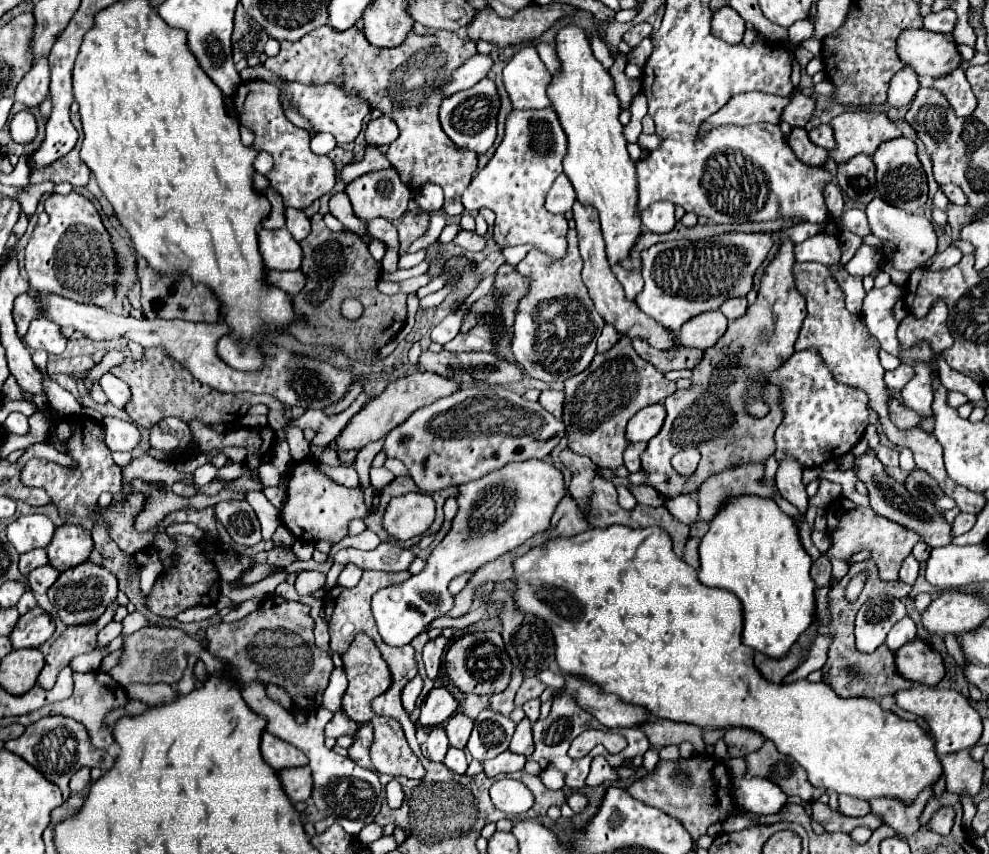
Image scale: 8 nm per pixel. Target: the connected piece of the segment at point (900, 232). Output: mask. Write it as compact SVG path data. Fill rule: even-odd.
M873 199L867 205L867 217L869 217L869 225L871 225L873 235L877 235L877 231L881 231L879 237L887 243L883 247L883 253L885 253L887 261L891 261L897 269L915 271L917 267L921 267L925 261L929 261L935 255L937 235L933 231L931 221L927 221L923 215L913 215L913 213L907 213L903 209L893 207L893 205L887 205L885 201Z

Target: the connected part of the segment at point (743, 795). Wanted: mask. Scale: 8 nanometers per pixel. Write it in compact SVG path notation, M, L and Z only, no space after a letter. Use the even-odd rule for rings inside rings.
M743 777L731 781L731 795L743 810L755 815L773 815L787 805L787 795L763 777Z

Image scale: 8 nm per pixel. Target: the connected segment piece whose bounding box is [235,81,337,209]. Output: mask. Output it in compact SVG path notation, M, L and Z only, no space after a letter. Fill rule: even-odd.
M265 81L243 83L235 93L235 109L239 123L255 133L253 147L257 151L267 151L273 157L273 169L265 177L269 179L269 185L281 193L285 207L305 209L315 199L327 195L335 187L335 163L327 155L311 153L309 133L287 121L279 101L279 89L275 85L269 85Z

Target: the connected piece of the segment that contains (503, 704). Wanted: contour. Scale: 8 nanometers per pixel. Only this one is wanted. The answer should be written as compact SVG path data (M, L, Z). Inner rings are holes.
M513 669L513 677L511 677L509 687L507 687L503 693L497 693L497 695L491 697L491 709L497 711L497 713L501 713L501 715L505 715L505 717L509 717L511 711L515 709L513 697L515 697L515 693L517 693L521 681L523 681L521 671L519 671L519 669ZM511 707L513 707L513 709L511 709Z

